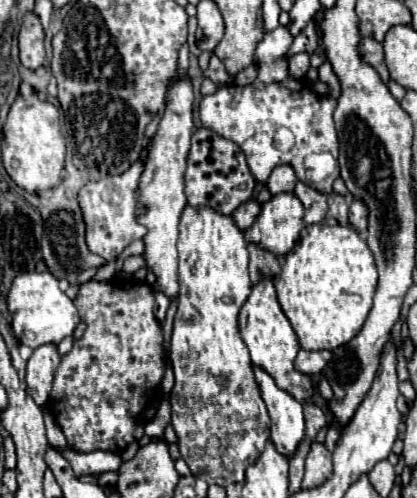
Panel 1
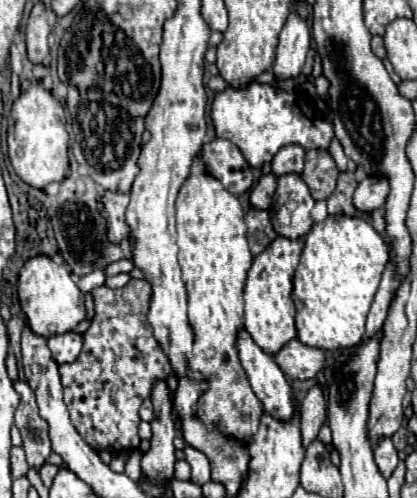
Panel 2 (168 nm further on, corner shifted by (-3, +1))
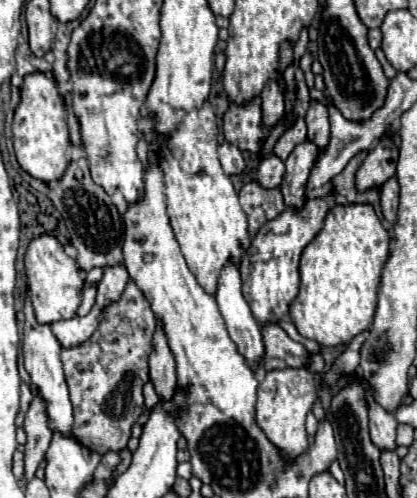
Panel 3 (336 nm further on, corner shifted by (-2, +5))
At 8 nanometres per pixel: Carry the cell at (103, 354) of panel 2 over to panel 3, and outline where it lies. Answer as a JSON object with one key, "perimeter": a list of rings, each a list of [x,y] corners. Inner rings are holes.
{"perimeter":[[[133,280],[127,282],[123,296],[103,308],[103,318],[93,336],[77,348],[61,352],[65,380],[73,404],[73,436],[85,448],[107,454],[127,448],[131,428],[145,412],[143,386],[149,382],[147,360],[151,354],[151,336],[157,320],[141,290]]]}

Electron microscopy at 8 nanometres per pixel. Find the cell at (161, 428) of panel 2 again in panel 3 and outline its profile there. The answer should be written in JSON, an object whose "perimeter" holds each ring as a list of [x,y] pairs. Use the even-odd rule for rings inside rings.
{"perimeter":[[[157,326],[157,332],[153,336],[153,352],[149,358],[149,376],[155,386],[155,392],[159,394],[159,400],[171,400],[171,392],[175,392],[175,360],[167,346],[163,328]]]}

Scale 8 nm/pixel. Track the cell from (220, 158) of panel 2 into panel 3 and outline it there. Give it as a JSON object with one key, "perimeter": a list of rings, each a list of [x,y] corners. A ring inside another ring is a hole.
{"perimeter":[[[223,142],[223,144],[219,144],[217,152],[219,152],[219,160],[221,160],[221,166],[223,166],[223,172],[225,172],[227,176],[241,174],[241,172],[245,170],[243,154],[241,154],[241,150],[235,148],[233,144]]]}

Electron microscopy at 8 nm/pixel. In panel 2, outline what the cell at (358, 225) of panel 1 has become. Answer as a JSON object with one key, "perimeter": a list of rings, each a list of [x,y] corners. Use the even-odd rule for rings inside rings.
{"perimeter":[[[366,176],[356,192],[354,192],[354,204],[362,212],[372,212],[376,208],[382,208],[388,198],[388,180],[384,176]]]}

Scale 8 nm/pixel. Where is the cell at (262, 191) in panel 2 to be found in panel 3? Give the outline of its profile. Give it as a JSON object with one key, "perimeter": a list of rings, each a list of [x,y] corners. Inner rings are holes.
{"perimeter":[[[269,156],[261,160],[257,168],[257,182],[263,184],[263,188],[277,188],[281,184],[285,172],[285,164],[277,156]]]}

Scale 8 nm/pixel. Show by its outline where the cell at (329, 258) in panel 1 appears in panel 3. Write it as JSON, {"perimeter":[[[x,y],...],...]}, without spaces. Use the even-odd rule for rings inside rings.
{"perimeter":[[[337,204],[327,212],[323,228],[305,246],[301,254],[299,296],[289,308],[289,316],[301,336],[317,340],[321,346],[339,346],[339,344],[349,344],[353,336],[369,328],[377,308],[381,270],[389,258],[389,242],[391,242],[389,232],[381,226],[377,214],[367,204],[347,204],[347,206]]]}

